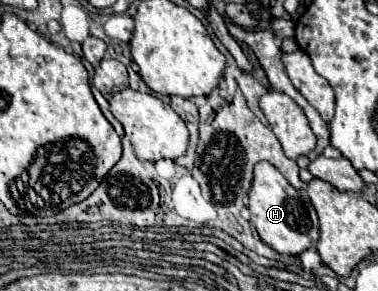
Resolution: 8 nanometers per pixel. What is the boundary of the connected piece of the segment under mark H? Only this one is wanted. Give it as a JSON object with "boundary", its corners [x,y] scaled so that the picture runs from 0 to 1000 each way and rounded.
{"boundary":[[[706,553],[675,567],[675,608],[659,656],[664,773],[680,787],[696,835],[706,835],[733,869],[791,876],[823,849],[833,849],[844,821],[844,753],[807,656],[786,656],[765,636],[765,622]]]}

